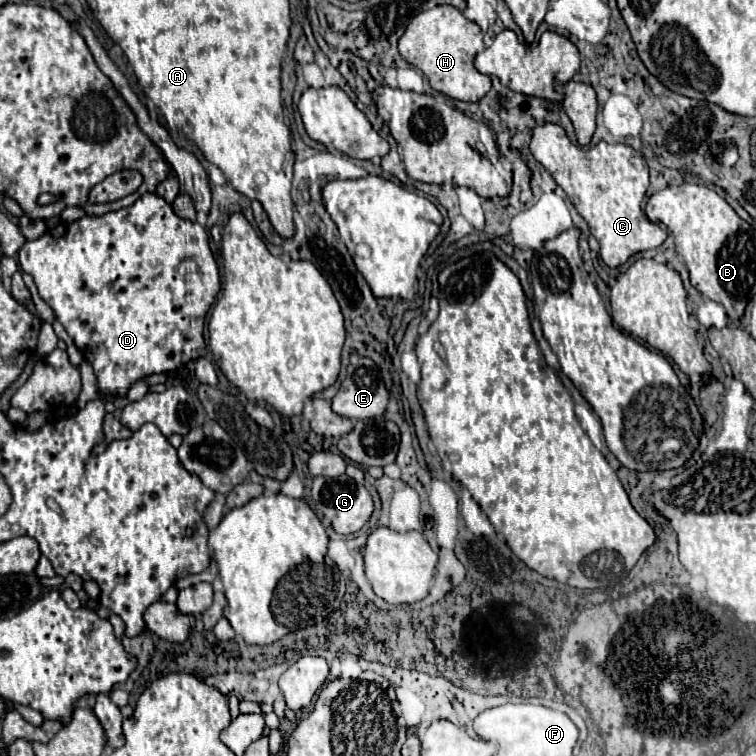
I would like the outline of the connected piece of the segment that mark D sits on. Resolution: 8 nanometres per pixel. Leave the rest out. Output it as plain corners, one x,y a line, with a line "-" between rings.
145,193
141,199
137,199
125,211
121,209
115,213
107,213
103,217
83,217
73,223
61,223
61,225
49,229
43,237
39,237
35,241
27,241
19,249
17,257
19,257
21,271
29,273
35,279
41,299
53,309
55,317
65,327
67,335
73,339
77,349
83,353
83,359
91,363
95,377
97,377
97,389
103,397
109,397
109,395
127,397
127,391
135,381
143,379
147,375
153,375
153,373
177,371
181,365
187,365
189,361
195,361
205,355
205,339
203,339
203,319
205,317
203,317
203,313
207,315
209,307
213,305
213,301
221,289
219,269
217,269
215,257
209,249
209,235
207,235
207,229
203,225
199,225
197,221
177,217
175,211
171,209
171,205
165,199
157,197
155,193

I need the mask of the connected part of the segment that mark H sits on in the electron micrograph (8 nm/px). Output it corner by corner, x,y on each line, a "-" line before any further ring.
437,5
429,11
417,13
409,21
403,37
399,39
399,53
407,63
421,69
429,77
435,91
459,101
477,103
491,89
491,79
473,67
475,55
485,50
483,31
479,31
479,25
465,19
457,7

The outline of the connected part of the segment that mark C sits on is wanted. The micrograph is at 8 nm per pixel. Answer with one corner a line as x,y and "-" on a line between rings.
545,123
533,129
533,157
553,175
555,183
567,193
577,213
589,225
591,235
601,243
601,259
609,267
623,265
631,255
659,247
667,233
647,219
641,201
649,187
649,167
643,155
629,145
599,141
593,147
577,147
567,139
561,125

